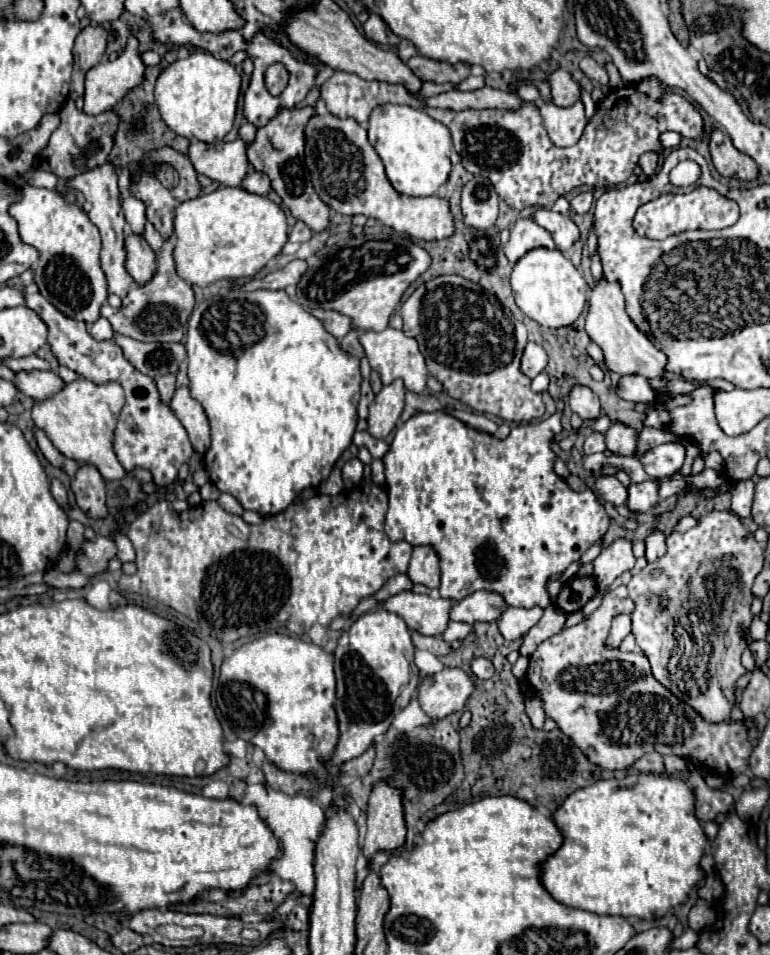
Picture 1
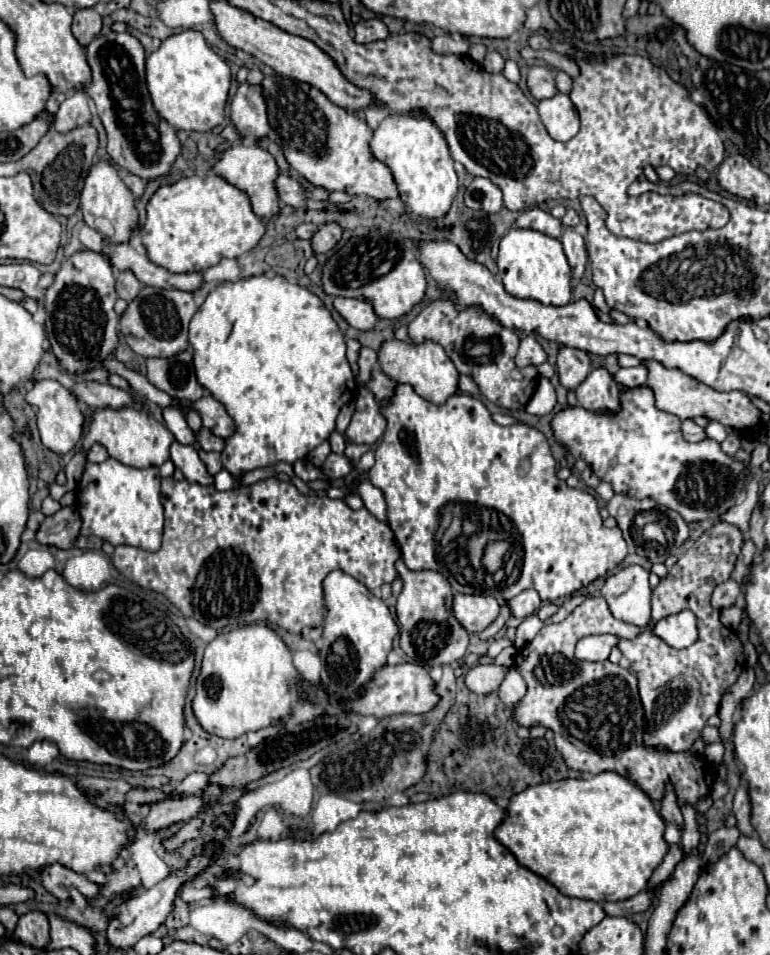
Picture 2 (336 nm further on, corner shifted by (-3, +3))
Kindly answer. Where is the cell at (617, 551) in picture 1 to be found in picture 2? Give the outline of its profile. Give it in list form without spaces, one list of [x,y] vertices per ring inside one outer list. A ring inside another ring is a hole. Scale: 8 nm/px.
[[[628,566],[606,578],[602,596],[614,618],[646,628],[650,624],[652,590],[642,566]]]

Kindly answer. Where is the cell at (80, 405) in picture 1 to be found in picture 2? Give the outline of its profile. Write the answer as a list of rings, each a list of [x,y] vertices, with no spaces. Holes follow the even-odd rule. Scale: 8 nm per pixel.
[[[102,408],[96,410],[92,416],[92,422],[88,426],[88,434],[84,436],[84,452],[90,450],[90,446],[98,442],[102,444],[108,454],[122,464],[134,466],[134,468],[150,468],[150,466],[162,466],[170,458],[170,444],[174,442],[172,432],[158,420],[150,418],[146,412],[138,408],[122,408],[122,410],[112,410],[112,408]]]

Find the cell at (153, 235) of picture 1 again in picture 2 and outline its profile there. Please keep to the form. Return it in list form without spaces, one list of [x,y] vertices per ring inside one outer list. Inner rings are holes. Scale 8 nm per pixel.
[[[126,172],[126,174],[122,176],[122,180],[124,180],[124,184],[132,190],[132,194],[134,194],[136,198],[142,196],[142,192],[144,192],[144,180],[140,180],[138,176],[132,176],[130,172]]]

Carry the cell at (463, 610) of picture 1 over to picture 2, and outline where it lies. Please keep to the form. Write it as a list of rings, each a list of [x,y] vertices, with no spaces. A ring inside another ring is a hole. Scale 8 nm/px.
[[[524,590],[522,594],[518,594],[516,598],[510,600],[510,610],[512,610],[514,616],[526,618],[526,616],[536,614],[540,604],[542,604],[542,600],[540,600],[536,590]]]

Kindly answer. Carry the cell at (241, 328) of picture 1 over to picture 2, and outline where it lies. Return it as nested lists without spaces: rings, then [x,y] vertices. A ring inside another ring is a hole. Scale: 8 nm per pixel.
[[[260,274],[260,276],[250,276],[250,278],[240,278],[236,282],[226,282],[226,284],[220,284],[218,288],[214,288],[204,304],[196,310],[196,314],[192,316],[190,320],[190,334],[188,334],[188,340],[194,348],[194,370],[196,370],[196,378],[198,382],[212,392],[212,396],[216,400],[220,400],[228,414],[234,418],[236,422],[236,432],[226,440],[226,448],[222,450],[222,464],[226,470],[230,470],[234,476],[242,476],[254,468],[262,468],[262,466],[270,466],[270,464],[276,464],[276,462],[288,462],[288,464],[294,464],[296,460],[302,460],[308,456],[310,450],[314,450],[316,446],[320,446],[324,440],[328,440],[330,432],[334,430],[336,426],[336,416],[340,412],[340,408],[344,404],[348,404],[352,398],[354,398],[354,390],[356,390],[356,380],[354,380],[354,374],[348,366],[348,360],[346,360],[346,344],[344,344],[344,338],[342,338],[342,332],[338,328],[338,324],[334,322],[332,314],[328,312],[328,308],[324,306],[324,302],[312,294],[308,288],[304,286],[298,286],[298,284],[292,284],[288,282],[284,276],[266,276],[266,274]]]

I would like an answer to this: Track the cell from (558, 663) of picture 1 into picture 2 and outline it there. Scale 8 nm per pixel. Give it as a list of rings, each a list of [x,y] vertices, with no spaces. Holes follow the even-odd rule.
[[[600,594],[586,596],[586,600],[574,608],[562,622],[544,626],[532,642],[528,642],[522,648],[524,658],[516,658],[514,666],[522,674],[524,682],[528,684],[528,690],[524,698],[514,706],[514,722],[526,728],[532,726],[544,726],[554,732],[554,742],[556,750],[564,756],[564,762],[578,772],[590,772],[590,774],[600,774],[600,770],[612,770],[632,784],[636,784],[652,802],[660,802],[660,796],[664,796],[664,788],[668,786],[668,780],[672,780],[672,788],[676,788],[676,800],[680,800],[680,808],[686,804],[696,804],[702,796],[710,792],[712,786],[712,776],[708,772],[706,760],[698,758],[688,752],[660,752],[654,748],[646,748],[642,744],[642,728],[646,726],[644,722],[644,710],[640,704],[638,696],[638,680],[636,676],[630,674],[630,670],[620,668],[618,664],[612,664],[608,660],[604,662],[580,662],[574,658],[574,646],[582,636],[590,634],[604,634],[608,628],[614,626],[628,626],[620,620],[616,620],[610,610],[606,600]]]

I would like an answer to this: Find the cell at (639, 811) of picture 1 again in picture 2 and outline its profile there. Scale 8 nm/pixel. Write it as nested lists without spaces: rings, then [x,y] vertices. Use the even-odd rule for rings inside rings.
[[[600,772],[590,778],[558,780],[552,784],[536,784],[510,798],[506,818],[494,832],[516,860],[546,878],[564,896],[574,896],[594,902],[626,900],[642,892],[652,870],[662,862],[668,844],[664,842],[664,820],[652,800],[630,780],[616,772]]]

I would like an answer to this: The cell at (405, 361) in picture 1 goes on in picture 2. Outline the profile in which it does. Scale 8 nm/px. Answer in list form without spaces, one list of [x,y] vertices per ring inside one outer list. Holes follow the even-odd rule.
[[[390,340],[384,342],[380,352],[380,366],[386,376],[392,380],[412,384],[412,388],[426,400],[434,404],[444,404],[450,396],[456,394],[458,390],[458,370],[454,368],[452,360],[448,360],[444,348],[436,342],[424,342],[424,344],[412,344],[412,342],[400,342],[400,340]]]

